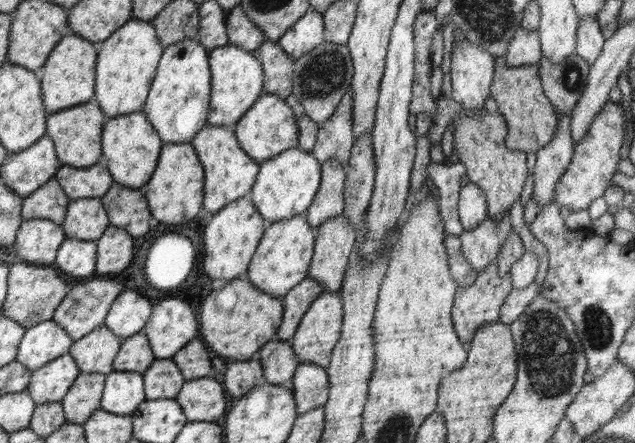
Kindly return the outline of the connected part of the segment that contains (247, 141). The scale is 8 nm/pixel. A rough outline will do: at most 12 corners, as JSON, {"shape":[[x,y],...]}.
{"shape":[[263,93],[233,127],[257,164],[297,147],[283,98]]}

